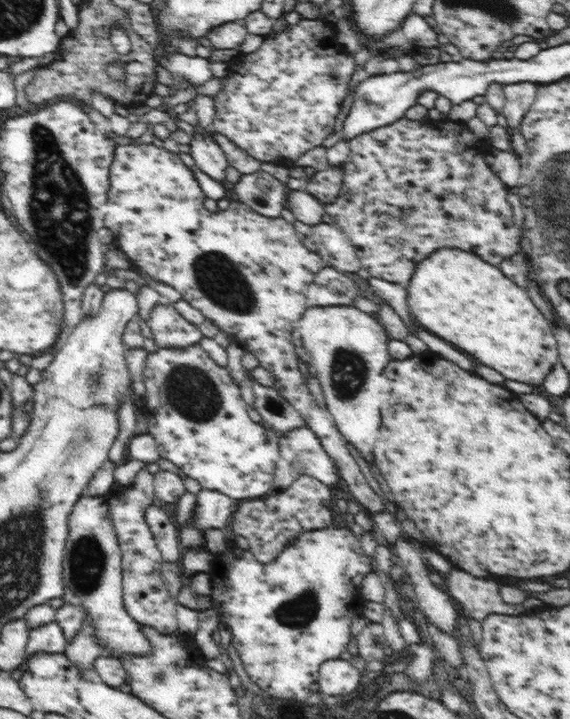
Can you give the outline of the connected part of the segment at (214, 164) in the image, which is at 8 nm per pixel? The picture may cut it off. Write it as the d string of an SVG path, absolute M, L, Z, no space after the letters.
M194 126L195 135L191 140L190 154L196 166L220 184L226 182L226 168L229 164L224 151L218 147L218 143L212 139L212 132L209 136L201 133L201 129Z

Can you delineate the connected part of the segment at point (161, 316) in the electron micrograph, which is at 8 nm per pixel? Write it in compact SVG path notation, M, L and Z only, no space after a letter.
M158 304L147 318L152 339L159 348L180 349L200 344L202 332L173 306Z

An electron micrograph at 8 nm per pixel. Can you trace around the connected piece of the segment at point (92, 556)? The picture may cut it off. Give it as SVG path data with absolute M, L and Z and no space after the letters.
M84 494L74 504L68 519L68 536L63 556L63 583L74 591L85 612L85 621L92 623L97 644L107 648L108 656L148 656L152 645L142 633L141 625L126 611L123 594L123 574L116 531L108 514L107 495Z

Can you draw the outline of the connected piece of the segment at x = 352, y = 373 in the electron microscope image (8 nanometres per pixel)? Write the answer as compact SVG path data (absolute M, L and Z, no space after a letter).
M316 306L308 307L296 322L304 347L310 354L311 365L316 370L315 377L324 392L326 409L345 441L370 464L374 462L372 454L380 434L380 418L370 418L378 416L378 408L366 400L364 384L368 376L380 374L392 360L388 335L376 320L368 310L358 310L354 306Z

